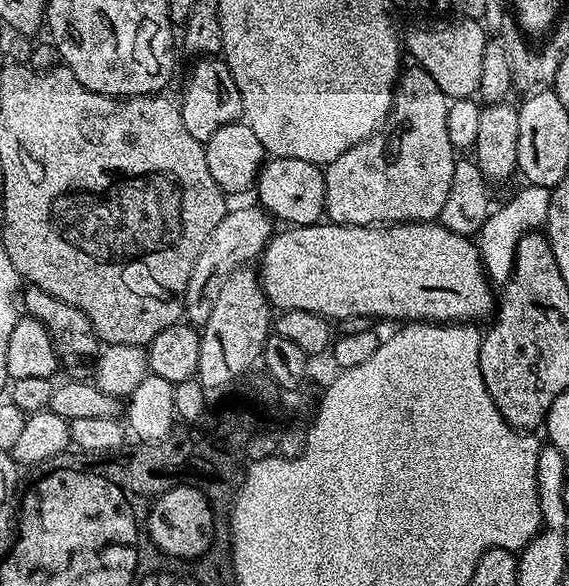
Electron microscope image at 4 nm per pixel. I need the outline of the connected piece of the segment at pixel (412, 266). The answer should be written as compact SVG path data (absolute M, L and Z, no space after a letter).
M322 222L311 227L286 226L278 230L270 239L268 245L259 256L259 274L261 287L270 304L278 312L291 309L307 309L316 315L323 315L330 321L340 321L345 318L363 315L370 321L376 319L401 319L397 321L416 321L419 323L473 323L486 315L492 316L495 311L495 291L486 274L485 264L481 261L481 252L477 250L476 242L470 236L448 231L440 222L432 223L390 223L375 227L345 227L342 223Z

